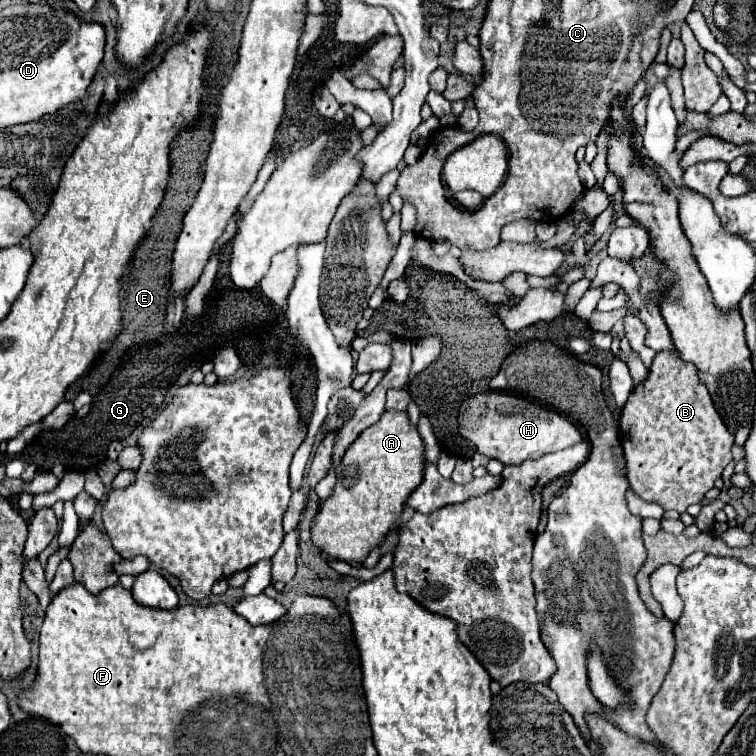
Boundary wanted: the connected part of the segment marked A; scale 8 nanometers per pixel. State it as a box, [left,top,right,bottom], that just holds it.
[310,411,426,563]

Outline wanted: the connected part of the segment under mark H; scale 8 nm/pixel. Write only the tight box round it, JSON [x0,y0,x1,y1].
[458,391,582,465]

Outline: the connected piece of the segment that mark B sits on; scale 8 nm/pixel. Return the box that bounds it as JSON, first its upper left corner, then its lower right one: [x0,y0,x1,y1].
[620,351,734,513]

